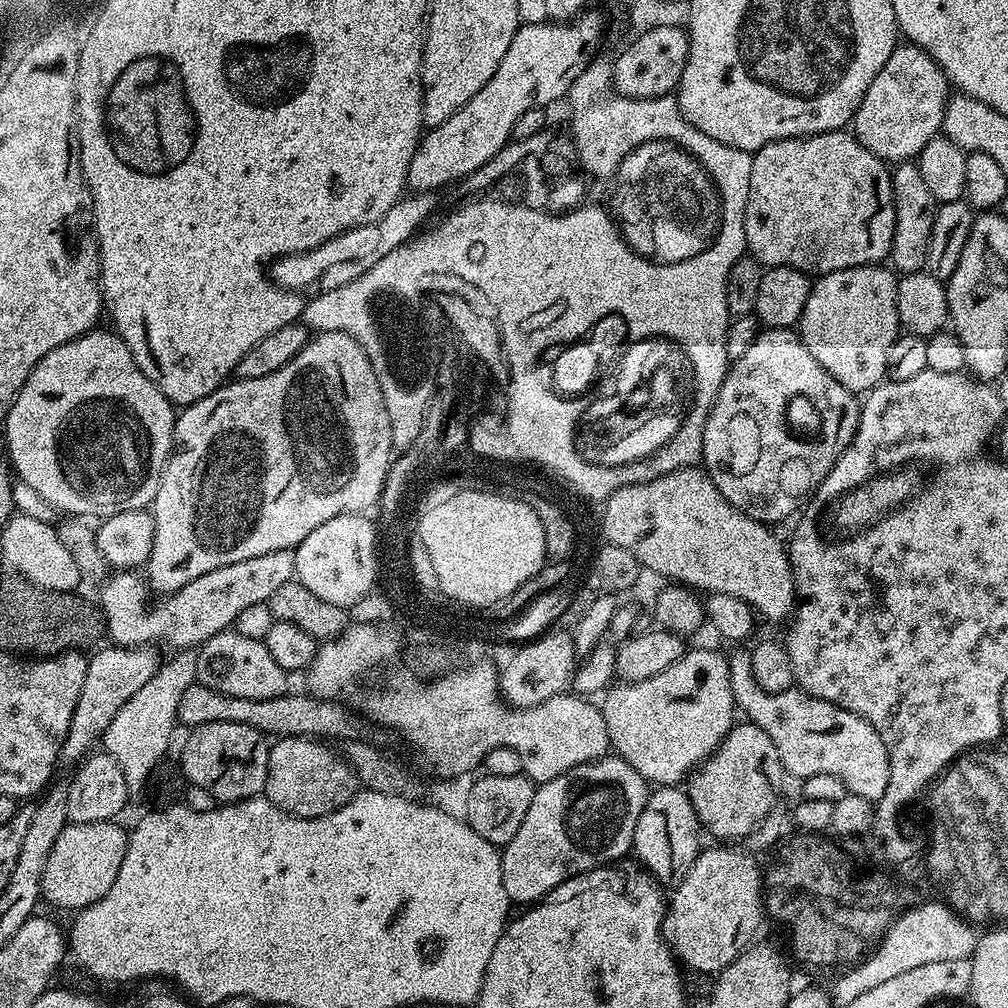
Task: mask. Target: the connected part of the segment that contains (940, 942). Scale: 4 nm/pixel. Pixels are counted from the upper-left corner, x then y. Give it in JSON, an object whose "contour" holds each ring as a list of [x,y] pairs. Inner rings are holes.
{"contour":[[[933,902],[914,908],[907,920],[902,920],[901,924],[896,924],[896,928],[893,928],[892,935],[889,936],[887,944],[884,944],[884,948],[880,949],[879,956],[860,960],[855,966],[847,969],[849,972],[836,984],[835,1003],[843,1006],[853,1002],[858,994],[863,994],[866,990],[889,981],[895,975],[903,974],[906,970],[923,966],[928,962],[969,959],[978,939],[977,933],[974,934],[972,931],[974,931],[973,925],[957,916],[947,903]]]}

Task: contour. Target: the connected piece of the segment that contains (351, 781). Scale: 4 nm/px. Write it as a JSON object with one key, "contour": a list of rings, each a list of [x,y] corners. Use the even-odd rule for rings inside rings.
{"contour":[[[306,736],[279,737],[268,749],[268,773],[263,790],[266,799],[292,816],[302,818],[318,818],[346,806],[357,794],[358,781],[343,755],[339,751],[331,752],[327,746]]]}

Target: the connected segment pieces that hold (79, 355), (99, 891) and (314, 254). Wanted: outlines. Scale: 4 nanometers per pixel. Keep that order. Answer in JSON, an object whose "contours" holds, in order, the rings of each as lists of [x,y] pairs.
{"contours":[[[[100,331],[87,332],[85,336],[79,336],[77,340],[71,340],[54,350],[50,350],[50,354],[46,354],[46,358],[39,360],[32,373],[26,378],[22,390],[16,396],[16,401],[12,403],[7,420],[3,421],[2,424],[4,436],[8,439],[6,456],[14,469],[15,475],[29,483],[30,486],[34,486],[34,490],[38,490],[38,493],[42,494],[42,497],[46,498],[47,501],[53,503],[56,508],[59,508],[61,513],[85,518],[107,518],[126,510],[147,509],[151,505],[160,485],[164,463],[173,451],[172,435],[174,434],[174,426],[178,415],[172,401],[167,400],[162,394],[162,390],[158,390],[156,383],[138,367],[130,354],[130,350],[123,344],[115,331]]],[[[107,820],[93,824],[68,823],[58,834],[50,850],[48,864],[44,868],[42,896],[56,908],[79,910],[98,902],[114,886],[118,870],[122,870],[122,858],[128,849],[127,831],[119,828],[119,823]]],[[[435,189],[406,194],[374,223],[354,227],[310,251],[280,256],[270,266],[270,278],[273,283],[287,288],[288,291],[304,292],[306,288],[318,283],[321,283],[323,291],[344,286],[347,282],[361,277],[366,270],[372,269],[386,254],[392,253],[405,241],[412,239],[424,226],[422,224],[426,218],[437,210],[440,204],[439,196]]]]}

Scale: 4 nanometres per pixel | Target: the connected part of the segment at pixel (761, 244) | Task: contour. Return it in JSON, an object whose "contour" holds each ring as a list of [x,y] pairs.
{"contour":[[[851,131],[819,132],[813,136],[795,136],[785,140],[771,140],[766,146],[762,146],[754,153],[750,166],[750,194],[746,202],[746,214],[744,215],[746,226],[747,251],[755,256],[761,264],[774,268],[793,268],[799,272],[808,273],[809,277],[819,278],[847,268],[861,268],[863,264],[879,265],[889,259],[892,251],[892,239],[894,238],[894,226],[896,225],[896,211],[894,210],[894,198],[892,197],[892,174],[889,165],[866,146],[857,140]]]}

